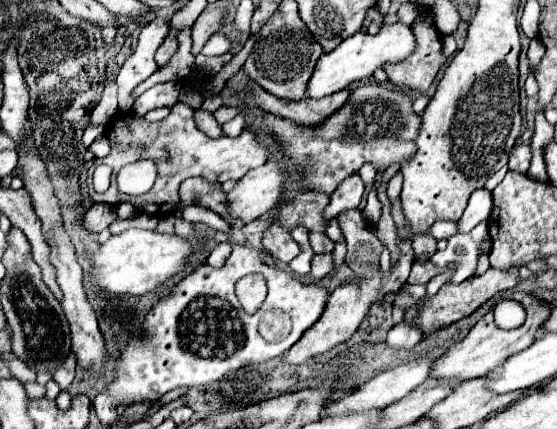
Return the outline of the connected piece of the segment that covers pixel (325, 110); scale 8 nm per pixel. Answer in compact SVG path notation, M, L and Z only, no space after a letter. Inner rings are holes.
M249 80L249 88L251 88L251 96L255 98L255 104L259 108L263 108L265 112L271 112L275 116L301 122L305 126L321 124L327 116L331 116L335 110L339 110L349 96L349 88L347 88L347 90L339 90L339 94L331 94L331 96L319 98L319 100L305 98L301 102L291 102L291 100L283 100L283 98L275 98L273 94L267 94L267 90L263 90L253 80Z

